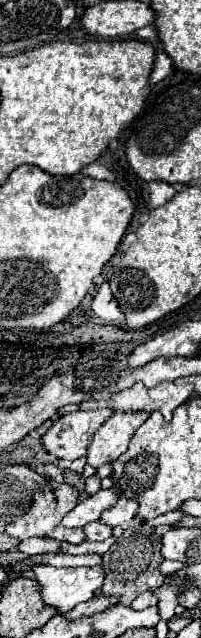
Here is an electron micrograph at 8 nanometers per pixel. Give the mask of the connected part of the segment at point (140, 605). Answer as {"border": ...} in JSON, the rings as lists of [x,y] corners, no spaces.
{"border":[[[146,591],[146,593],[138,595],[138,597],[130,603],[130,607],[134,607],[134,609],[146,609],[146,607],[152,607],[152,605],[156,605],[156,603],[158,603],[158,599],[152,595],[152,591]]]}

